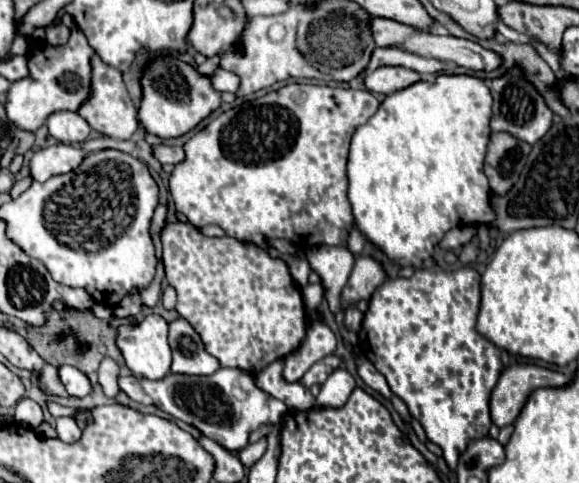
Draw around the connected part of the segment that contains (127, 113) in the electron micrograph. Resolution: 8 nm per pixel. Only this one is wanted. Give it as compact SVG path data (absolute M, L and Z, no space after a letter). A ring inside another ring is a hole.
M97 55L95 59L91 59L91 65L93 65L93 91L91 91L91 99L87 99L87 103L83 103L83 107L77 111L95 131L107 135L107 137L113 137L113 139L131 139L133 133L137 131L139 127L139 119L137 119L137 107L133 105L127 89L125 89L125 83L123 83L123 77L121 77L121 71L115 71L115 67L109 67L105 65Z

